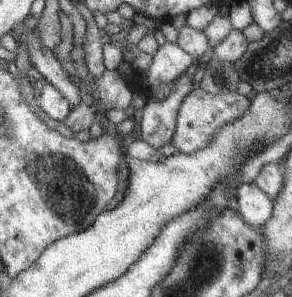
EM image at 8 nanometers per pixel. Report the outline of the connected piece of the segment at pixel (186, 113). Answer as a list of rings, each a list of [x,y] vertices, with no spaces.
[[[202,88],[191,90],[182,100],[178,109],[177,121],[171,143],[181,153],[195,153],[203,149],[220,127],[236,120],[248,110],[251,100],[238,92],[223,92],[217,95],[206,92]]]

